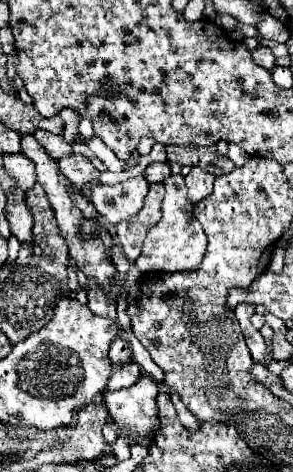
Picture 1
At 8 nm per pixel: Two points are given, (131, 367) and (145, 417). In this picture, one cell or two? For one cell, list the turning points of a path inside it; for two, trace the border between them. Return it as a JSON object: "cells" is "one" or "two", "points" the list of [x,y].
{"cells":"two","points":[[107,391],[115,392],[124,388],[129,388],[133,383],[135,383],[135,381],[139,380],[139,377],[142,373]]}

